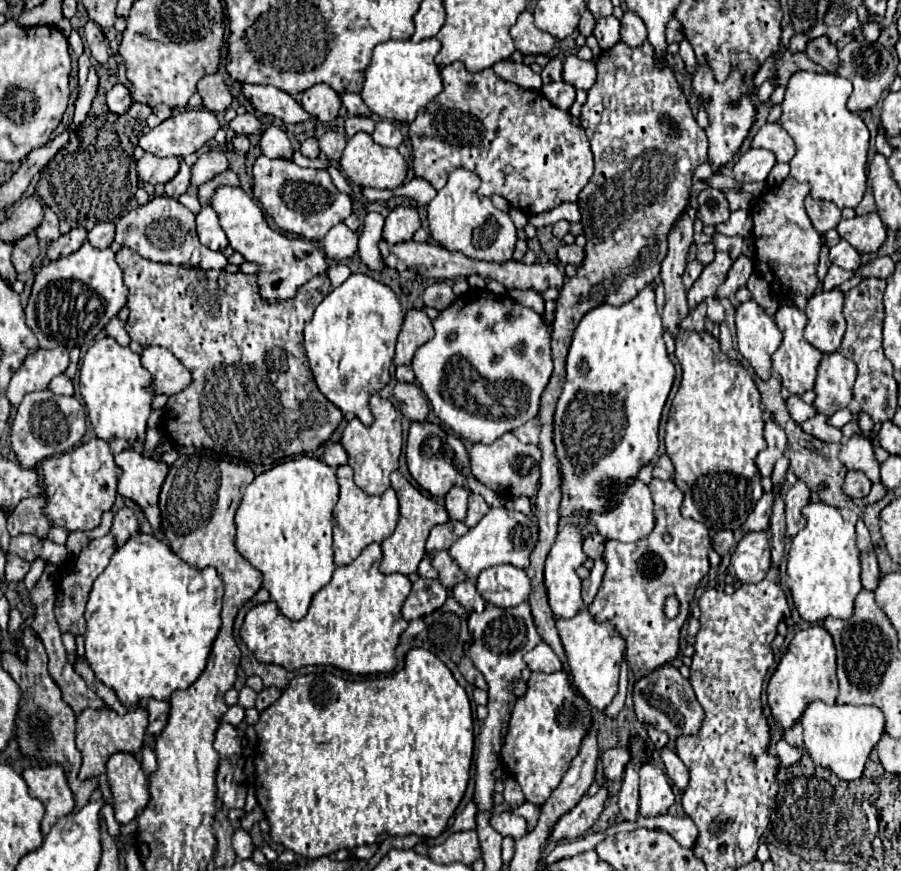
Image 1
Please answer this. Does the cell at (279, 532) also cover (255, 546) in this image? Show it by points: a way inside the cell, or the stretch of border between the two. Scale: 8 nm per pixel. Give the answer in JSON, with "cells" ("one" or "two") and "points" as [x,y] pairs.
{"cells":"one","points":[[266,534]]}

